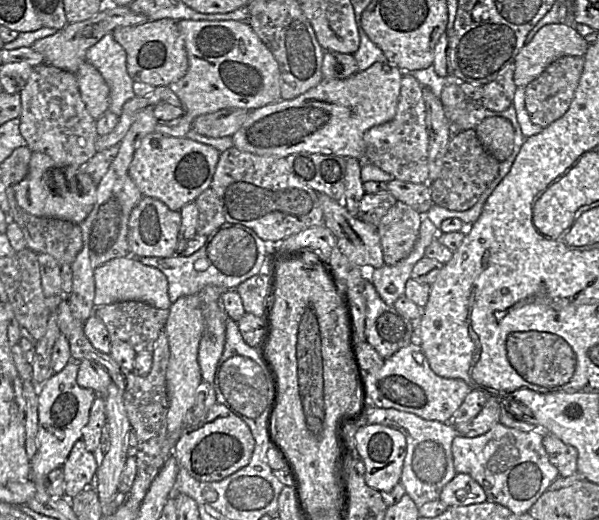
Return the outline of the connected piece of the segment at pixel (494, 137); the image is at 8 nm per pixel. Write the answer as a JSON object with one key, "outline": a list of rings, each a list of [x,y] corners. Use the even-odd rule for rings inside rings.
{"outline":[[[500,116],[485,118],[477,124],[475,132],[485,149],[498,161],[512,154],[515,130],[509,120]]]}

